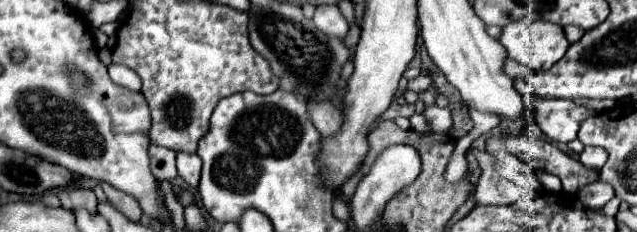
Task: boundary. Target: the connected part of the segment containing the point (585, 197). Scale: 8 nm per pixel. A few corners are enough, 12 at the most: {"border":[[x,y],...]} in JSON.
{"border":[[603,181],[585,185],[577,195],[583,205],[603,207],[615,189]]}

